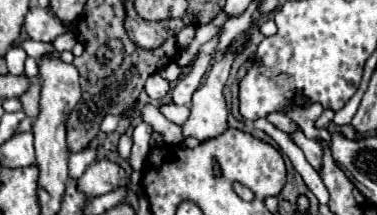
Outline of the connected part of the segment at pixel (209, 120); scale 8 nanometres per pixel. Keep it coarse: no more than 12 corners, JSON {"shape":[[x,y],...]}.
{"shape":[[235,54],[211,66],[193,94],[183,136],[199,142],[217,138],[227,126],[223,88]]}

